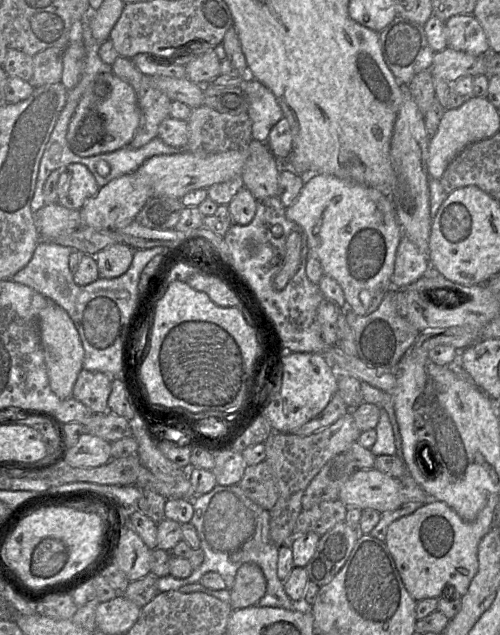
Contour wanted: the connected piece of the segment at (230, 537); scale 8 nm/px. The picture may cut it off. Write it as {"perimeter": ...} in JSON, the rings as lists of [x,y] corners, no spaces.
{"perimeter":[[[216,485],[209,493],[196,495],[192,500],[193,517],[190,523],[195,527],[200,539],[200,549],[204,553],[202,565],[183,579],[167,575],[157,579],[158,592],[178,591],[182,586],[198,583],[208,572],[218,573],[231,590],[238,569],[245,563],[258,565],[266,578],[266,593],[256,606],[284,608],[295,610],[298,608],[286,594],[284,585],[277,574],[279,547],[270,538],[270,513],[251,499],[237,485]]]}

